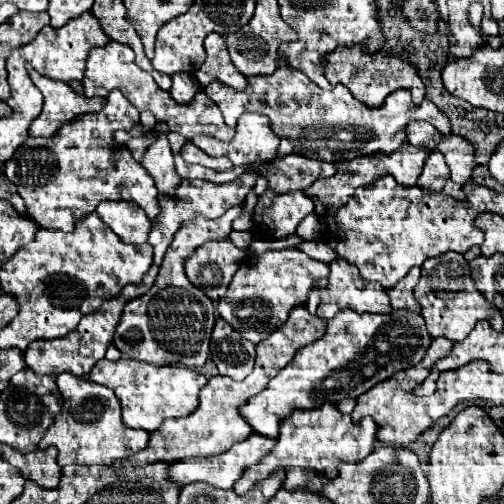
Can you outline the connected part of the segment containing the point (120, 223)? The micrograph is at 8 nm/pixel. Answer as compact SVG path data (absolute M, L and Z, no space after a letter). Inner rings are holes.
M101 202L95 210L99 218L121 238L125 244L143 244L151 230L145 212L133 202Z

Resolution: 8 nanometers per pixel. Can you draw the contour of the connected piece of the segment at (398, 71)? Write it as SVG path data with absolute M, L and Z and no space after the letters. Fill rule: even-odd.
M341 46L337 50L333 50L331 54L325 56L325 78L335 86L335 84L343 84L349 88L349 92L361 100L363 104L367 106L381 106L383 100L399 90L399 88L405 88L411 92L411 98L413 98L413 104L419 106L423 100L425 100L425 84L423 80L419 78L417 70L397 58L397 56L389 56L389 54L381 54L381 52L375 52L375 54L363 54L363 48L361 46Z

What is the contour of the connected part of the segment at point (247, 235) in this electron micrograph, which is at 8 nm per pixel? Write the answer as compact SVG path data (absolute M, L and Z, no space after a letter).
M231 232L229 234L229 238L231 238L231 242L237 246L237 248L241 248L241 250L247 250L249 248L249 244L253 242L253 232Z

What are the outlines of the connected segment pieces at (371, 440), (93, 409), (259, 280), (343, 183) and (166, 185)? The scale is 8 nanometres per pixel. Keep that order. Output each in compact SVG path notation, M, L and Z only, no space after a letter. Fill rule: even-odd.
M325 402L319 408L313 410L293 410L285 422L281 422L279 438L275 448L253 468L247 468L243 478L237 480L233 490L237 494L245 494L251 484L267 478L279 468L289 468L289 466L299 466L305 470L313 470L317 474L323 474L325 478L335 478L337 476L337 466L341 462L359 462L363 460L369 452L373 452L375 446L375 432L377 424L373 418L363 418L361 422L353 424L351 416L341 414L335 404ZM253 470L253 472L251 472Z
M59 374L57 386L63 396L61 412L55 416L53 424L45 432L39 448L55 446L59 450L59 466L67 464L113 464L117 460L125 460L141 448L133 448L131 432L121 422L121 406L113 394L113 390L89 380L77 378L73 374Z
M297 248L269 250L263 254L247 254L227 288L225 298L219 302L219 316L235 326L243 338L259 344L271 332L275 332L295 306L307 304L309 290L317 286L317 280L329 276L329 264L309 258Z
M403 144L399 152L393 154L377 154L377 156L359 156L355 160L349 162L339 162L337 164L337 174L331 178L319 178L317 182L313 182L313 186L309 186L305 190L305 196L313 200L315 204L315 214L321 218L327 218L331 214L335 214L353 194L355 188L359 186L371 186L375 182L375 178L383 178L383 176L393 176L399 184L405 186L415 186L417 178L421 176L421 170L425 166L425 158L429 156L429 150L423 146L411 146L411 144Z
M159 134L155 144L145 152L143 168L155 180L155 186L157 186L159 194L169 196L169 198L177 198L175 190L181 184L181 178L175 170L173 154L171 154L171 148L169 148L169 142L167 142L165 134Z

